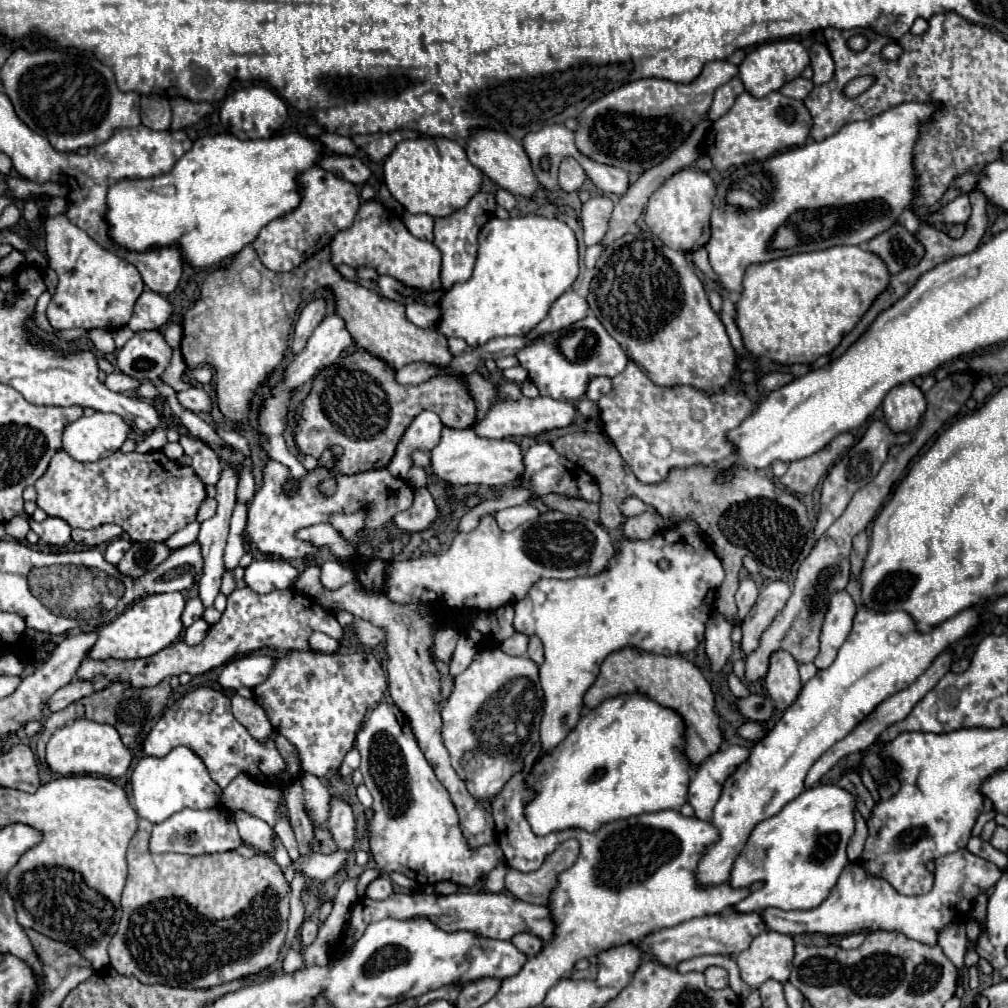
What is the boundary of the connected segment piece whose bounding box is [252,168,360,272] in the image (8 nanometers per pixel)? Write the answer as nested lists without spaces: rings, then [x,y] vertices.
[[[308,168],[298,174],[300,184],[300,206],[286,216],[280,216],[266,224],[258,238],[252,242],[256,248],[262,264],[274,272],[290,272],[292,268],[300,266],[310,254],[322,250],[338,230],[346,230],[352,226],[354,216],[360,208],[360,194],[352,182],[336,180],[334,174],[322,172],[322,168]]]

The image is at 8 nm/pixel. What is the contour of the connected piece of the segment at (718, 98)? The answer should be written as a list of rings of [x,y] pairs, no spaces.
[[[738,76],[732,78],[730,82],[726,82],[724,86],[720,86],[720,88],[716,90],[716,94],[714,94],[714,102],[712,102],[710,112],[708,112],[710,120],[718,120],[720,116],[724,116],[724,114],[732,108],[734,100],[736,100],[742,92],[744,92],[744,86],[742,86],[742,80],[740,80]]]

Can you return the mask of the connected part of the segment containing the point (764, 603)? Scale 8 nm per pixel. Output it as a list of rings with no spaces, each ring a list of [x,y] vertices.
[[[782,580],[770,582],[760,590],[758,602],[742,622],[742,650],[746,654],[758,648],[758,640],[762,632],[770,626],[776,614],[786,606],[788,598],[790,598],[790,586]]]

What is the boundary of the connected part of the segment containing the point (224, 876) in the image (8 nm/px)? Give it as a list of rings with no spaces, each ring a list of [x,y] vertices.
[[[138,820],[138,832],[134,834],[130,846],[128,846],[128,880],[122,892],[122,920],[118,926],[118,932],[114,934],[108,954],[110,954],[110,964],[116,972],[126,974],[126,976],[136,976],[144,984],[166,984],[166,986],[178,986],[178,988],[192,988],[192,990],[202,990],[202,988],[212,988],[220,986],[224,982],[232,982],[250,974],[260,974],[268,970],[280,954],[282,940],[286,938],[286,920],[288,920],[288,900],[290,900],[290,888],[286,886],[286,878],[280,870],[280,866],[264,856],[256,854],[254,858],[244,858],[236,852],[224,852],[224,854],[208,854],[208,856],[180,856],[180,854],[150,854],[148,852],[148,838],[150,838],[152,824],[148,820]]]

